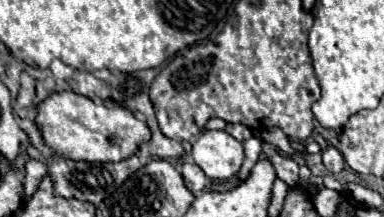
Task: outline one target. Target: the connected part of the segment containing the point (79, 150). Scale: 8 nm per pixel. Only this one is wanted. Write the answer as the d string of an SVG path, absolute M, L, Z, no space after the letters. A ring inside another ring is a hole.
M69 90L51 94L41 106L37 106L37 110L37 124L41 126L43 142L71 160L119 162L137 154L137 150L151 140L151 130L145 122L137 120L131 110L123 106L107 108Z

